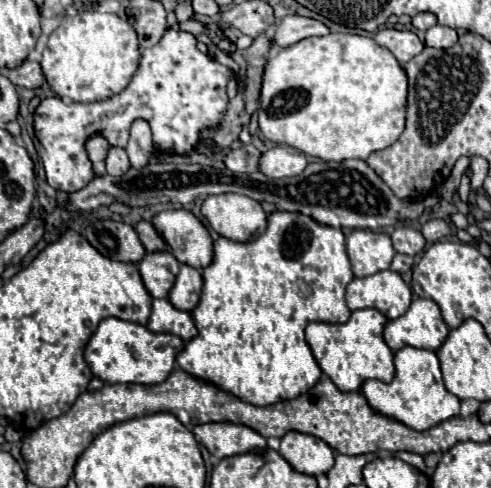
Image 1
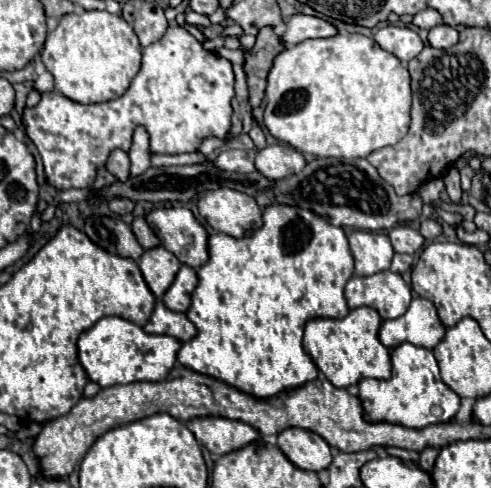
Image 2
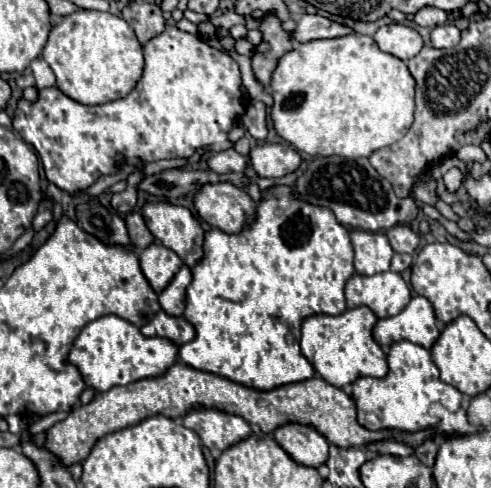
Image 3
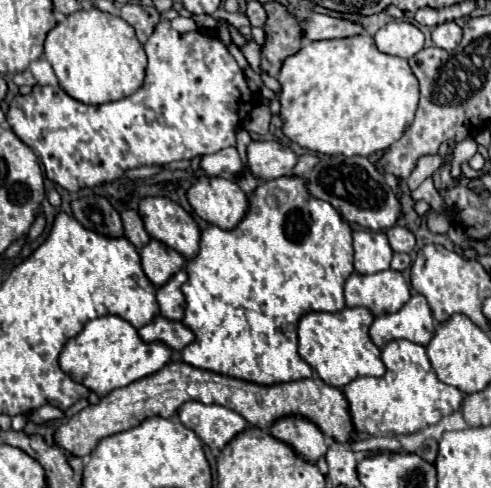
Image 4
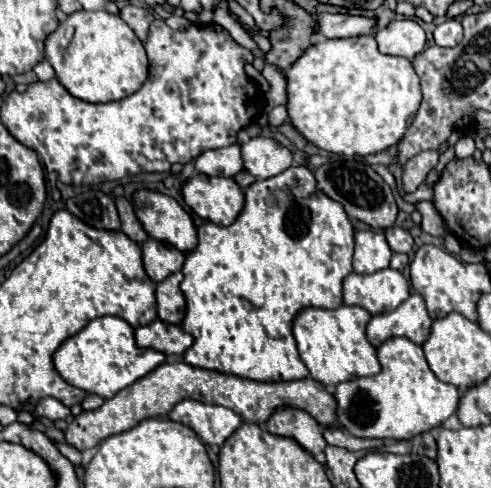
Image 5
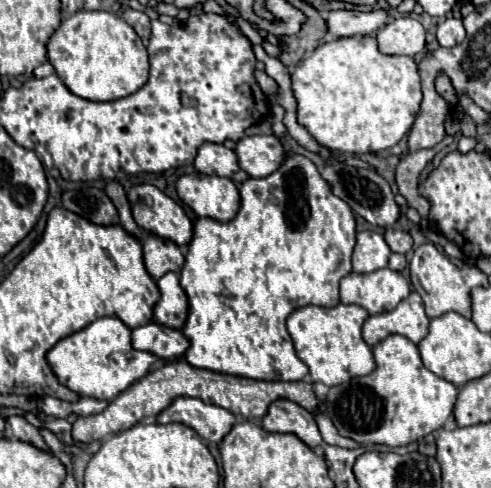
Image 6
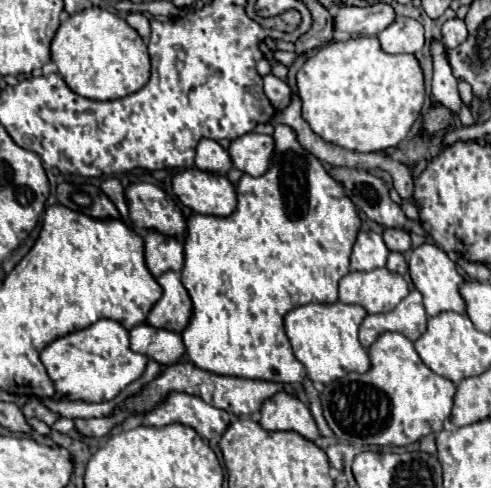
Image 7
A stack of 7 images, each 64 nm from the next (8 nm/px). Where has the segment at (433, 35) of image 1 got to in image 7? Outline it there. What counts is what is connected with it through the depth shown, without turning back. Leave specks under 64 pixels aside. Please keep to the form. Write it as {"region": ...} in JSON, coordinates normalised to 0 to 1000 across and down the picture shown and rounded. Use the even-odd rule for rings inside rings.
{"region":[[[921,37],[908,41],[900,53],[900,90],[912,98],[929,98],[933,90],[941,90],[949,82],[953,66],[949,66],[949,49],[937,37]]]}

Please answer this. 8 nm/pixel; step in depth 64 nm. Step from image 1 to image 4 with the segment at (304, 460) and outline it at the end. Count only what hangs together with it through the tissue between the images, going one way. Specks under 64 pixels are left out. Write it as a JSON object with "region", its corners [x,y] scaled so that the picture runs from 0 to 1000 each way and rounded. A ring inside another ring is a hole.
{"region":[[[574,857],[562,861],[550,877],[550,889],[566,898],[570,906],[587,910],[607,934],[619,943],[644,951],[648,939],[656,939],[668,922],[660,889],[648,881],[648,873],[623,857]]]}

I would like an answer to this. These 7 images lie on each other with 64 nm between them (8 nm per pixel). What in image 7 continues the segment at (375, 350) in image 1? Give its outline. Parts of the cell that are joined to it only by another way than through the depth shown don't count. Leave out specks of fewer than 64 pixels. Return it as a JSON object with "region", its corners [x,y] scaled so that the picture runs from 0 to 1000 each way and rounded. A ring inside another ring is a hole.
{"region":[[[623,623],[595,631],[578,648],[582,684],[591,693],[599,730],[623,750],[627,775],[635,783],[672,787],[701,775],[709,762],[741,766],[754,758],[749,717],[729,697],[729,672],[745,652],[745,635],[729,623]]]}

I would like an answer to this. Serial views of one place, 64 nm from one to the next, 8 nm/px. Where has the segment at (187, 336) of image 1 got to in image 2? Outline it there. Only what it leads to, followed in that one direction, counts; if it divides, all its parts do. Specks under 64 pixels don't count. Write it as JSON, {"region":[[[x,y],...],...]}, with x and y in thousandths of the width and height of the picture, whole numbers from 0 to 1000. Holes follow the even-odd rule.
{"region":[[[318,615],[318,631],[293,676],[305,684],[342,684],[367,701],[383,701],[399,689],[399,668],[383,656],[383,648],[338,631],[330,615]]]}

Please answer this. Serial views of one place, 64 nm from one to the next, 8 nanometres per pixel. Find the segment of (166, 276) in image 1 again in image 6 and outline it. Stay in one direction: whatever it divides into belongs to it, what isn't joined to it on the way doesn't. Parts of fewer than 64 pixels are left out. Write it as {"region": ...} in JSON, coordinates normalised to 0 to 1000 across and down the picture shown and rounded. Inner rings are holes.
{"region":[[[301,480],[289,492],[293,541],[314,574],[326,574],[342,557],[367,557],[375,541],[375,516],[363,500]]]}

